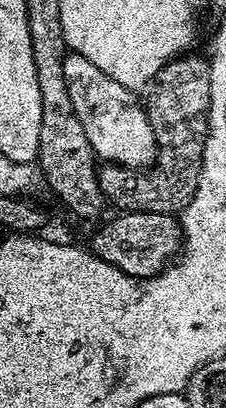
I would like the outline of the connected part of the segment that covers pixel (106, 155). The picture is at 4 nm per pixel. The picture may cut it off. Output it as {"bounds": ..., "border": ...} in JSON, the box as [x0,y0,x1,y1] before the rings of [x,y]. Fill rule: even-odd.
{"bounds":[69,73,157,171],"border":[[[80,73],[80,77],[72,81],[69,95],[93,154],[101,162],[138,171],[143,165],[151,166],[157,160],[155,133],[148,124],[147,117],[140,105],[134,103],[129,91],[114,79],[96,77],[96,85],[92,85],[92,81]]]}

